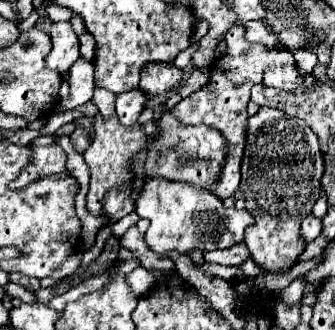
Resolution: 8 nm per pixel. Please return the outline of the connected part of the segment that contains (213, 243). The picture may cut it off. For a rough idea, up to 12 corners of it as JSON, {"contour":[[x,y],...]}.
{"contour":[[148,179],[150,251],[228,249],[254,225],[208,191]]}

